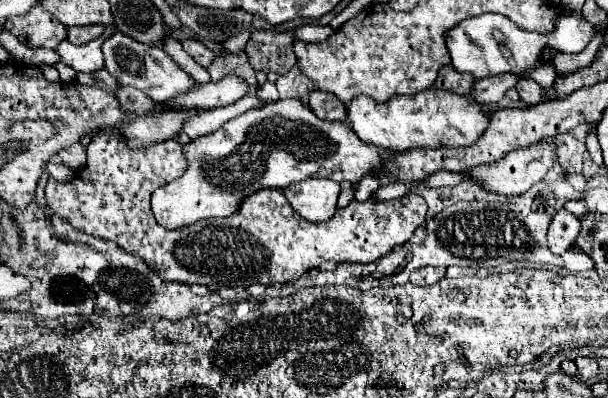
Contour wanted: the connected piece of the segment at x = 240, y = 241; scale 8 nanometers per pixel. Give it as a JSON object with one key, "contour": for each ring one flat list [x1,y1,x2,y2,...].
{"contour":[[106,130,106,132,98,132,88,146,86,168,78,172,78,174,84,174,84,178,74,178,72,182,66,182,66,184,50,180,46,184,46,202,54,214,58,214,64,222,72,224,76,230,88,232,90,236,96,236,96,238,108,238,114,244,118,244,122,250,148,262,148,268,156,272,162,280,202,284,202,286,208,286,212,292,218,292,222,284,232,288,248,288,252,284,266,286,276,282,294,282,304,272,318,268,322,262,328,262,328,260,362,262,362,264,374,262,386,252,390,252,394,246,408,242,414,230,426,220,426,202,422,196,412,192,388,202,352,200,346,208,338,208,334,218,330,218,328,222,312,224,300,218,292,210,290,202,284,198,280,190,258,190,256,194,248,196,242,202,240,210,234,216,214,218,214,224,212,220,200,220,180,230,164,230,162,226,158,226,150,210,150,194,156,188,182,176,184,170,186,170,186,158,182,154,180,142,176,142,174,138,150,148,132,150,124,144,124,138,120,138,120,132]]}

